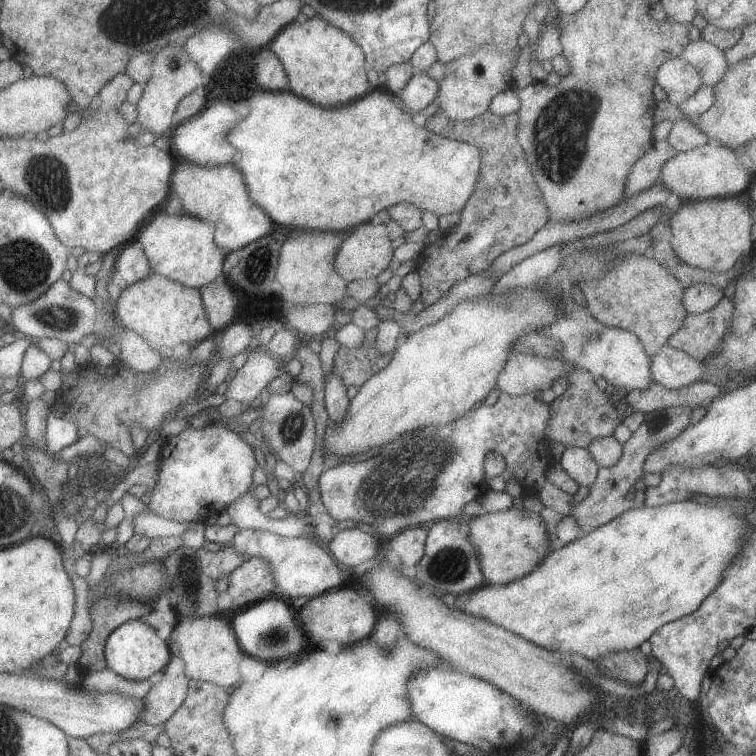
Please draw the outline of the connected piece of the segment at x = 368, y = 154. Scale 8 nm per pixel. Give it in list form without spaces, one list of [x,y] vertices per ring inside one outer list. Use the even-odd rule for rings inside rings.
[[[264,88],[256,96],[250,98],[250,109],[252,116],[243,118],[243,121],[236,126],[236,130],[231,132],[229,139],[233,145],[238,144],[238,158],[236,164],[244,170],[246,178],[248,178],[248,186],[252,190],[252,198],[256,198],[256,202],[260,202],[260,206],[264,206],[272,215],[276,224],[282,226],[290,226],[290,228],[304,228],[302,231],[348,231],[351,232],[356,227],[366,223],[375,222],[376,214],[382,210],[390,210],[393,206],[401,202],[412,203],[422,212],[430,211],[439,217],[442,215],[455,214],[462,212],[467,206],[468,199],[474,194],[477,187],[478,179],[481,173],[481,152],[476,145],[471,145],[466,141],[449,139],[438,133],[429,131],[426,127],[418,128],[412,122],[410,112],[404,112],[404,104],[400,96],[396,96],[392,91],[380,90],[374,88],[373,91],[347,105],[340,107],[327,107],[316,104],[310,99],[300,96],[293,90],[290,91],[269,91]],[[350,198],[358,202],[358,206],[350,206]]]

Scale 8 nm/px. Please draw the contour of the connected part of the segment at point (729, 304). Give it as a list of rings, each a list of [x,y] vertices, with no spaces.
[[[728,292],[714,308],[702,314],[688,313],[667,344],[692,355],[696,360],[708,358],[717,349],[731,323],[735,311],[732,296],[733,292]]]

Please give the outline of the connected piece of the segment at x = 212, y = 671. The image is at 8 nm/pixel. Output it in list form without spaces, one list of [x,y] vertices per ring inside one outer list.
[[[224,616],[198,617],[181,621],[174,634],[180,656],[187,662],[188,676],[193,680],[210,681],[220,686],[236,686],[242,680],[240,666],[246,658],[234,624]]]

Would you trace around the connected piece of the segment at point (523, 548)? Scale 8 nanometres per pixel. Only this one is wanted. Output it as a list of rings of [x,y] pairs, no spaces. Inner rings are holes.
[[[510,507],[505,511],[494,511],[472,518],[468,525],[469,538],[475,546],[486,584],[505,585],[528,576],[554,550],[546,531],[545,522],[532,510]]]

